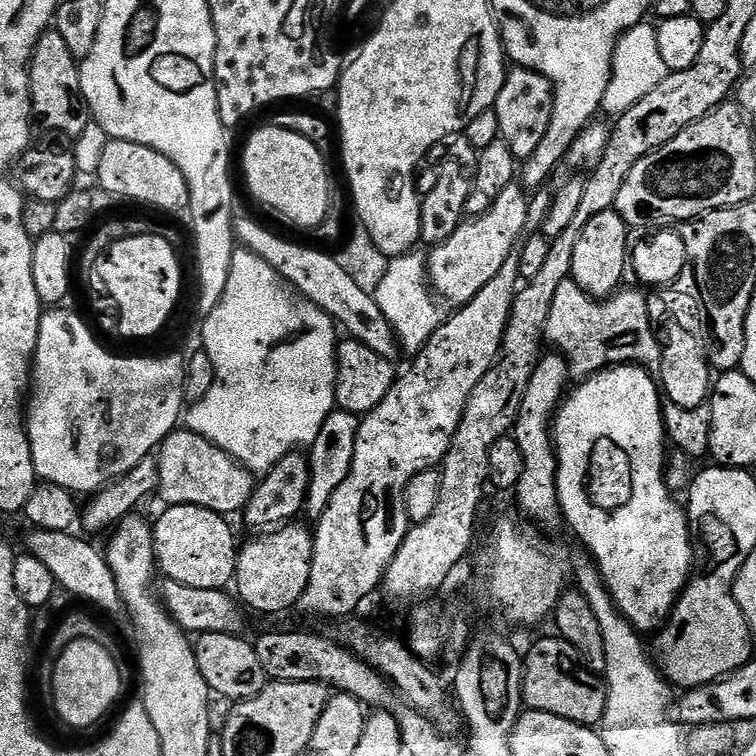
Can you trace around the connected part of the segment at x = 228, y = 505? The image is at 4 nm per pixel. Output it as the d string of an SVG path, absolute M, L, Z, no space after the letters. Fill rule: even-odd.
M187 426L177 427L162 441L156 461L160 479L158 496L165 500L165 505L202 506L228 518L231 512L243 513L244 507L250 502L254 491L253 473Z

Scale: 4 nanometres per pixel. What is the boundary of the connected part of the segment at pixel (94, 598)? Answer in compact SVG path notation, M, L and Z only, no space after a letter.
M37 528L29 531L27 551L38 562L42 562L54 574L57 585L64 588L72 596L80 600L89 600L108 612L121 611L122 601L120 591L116 585L114 574L108 565L108 557L103 551L100 552L83 535L76 536L72 532L55 532L54 530L42 530Z

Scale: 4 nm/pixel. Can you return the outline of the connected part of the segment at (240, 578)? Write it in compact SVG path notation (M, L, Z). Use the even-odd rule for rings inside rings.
M289 522L275 530L251 537L248 545L239 549L236 558L236 579L234 581L235 595L245 605L249 604L256 612L284 612L287 608L295 609L300 603L302 594L306 590L306 582L310 582L310 566L312 565L313 533L308 532L300 522Z

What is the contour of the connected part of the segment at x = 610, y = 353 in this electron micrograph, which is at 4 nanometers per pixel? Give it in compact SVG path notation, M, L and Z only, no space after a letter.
M570 278L562 282L554 294L554 306L550 306L550 318L546 318L544 339L564 357L569 373L576 378L587 378L618 364L645 365L648 360L655 361L660 357L657 333L647 302L648 296L632 286L617 290L611 296L597 298Z

